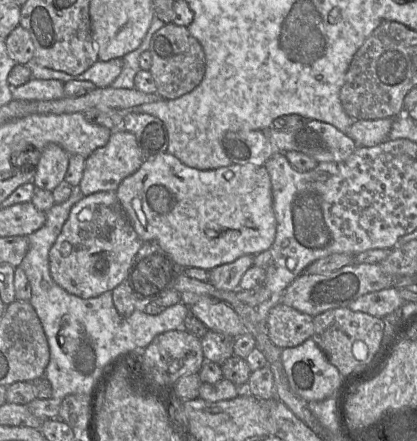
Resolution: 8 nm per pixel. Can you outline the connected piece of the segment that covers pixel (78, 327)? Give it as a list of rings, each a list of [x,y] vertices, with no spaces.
[[[56,206],[45,212],[45,224],[27,236],[29,248],[19,267],[24,270],[30,283],[29,302],[34,307],[48,340],[50,359],[44,376],[52,385],[52,398],[62,400],[70,394],[85,394],[89,401],[114,366],[130,362],[157,335],[183,328],[190,309],[180,302],[165,308],[158,315],[149,315],[139,306],[125,318],[115,308],[111,291],[83,299],[59,286],[50,274],[49,251],[61,233],[72,207],[59,209]]]

